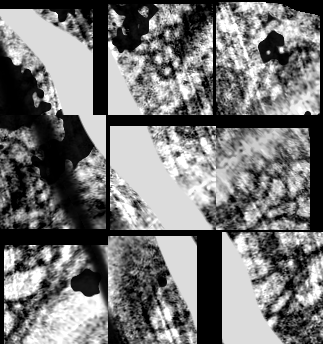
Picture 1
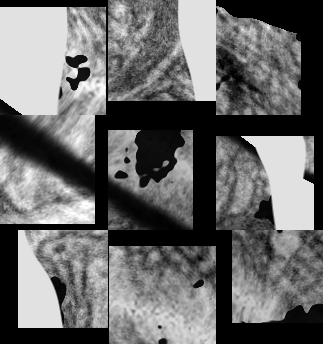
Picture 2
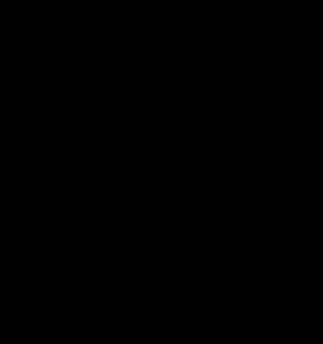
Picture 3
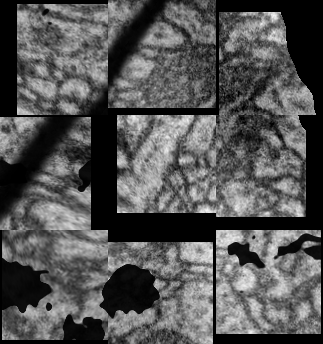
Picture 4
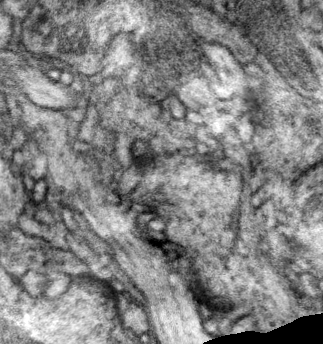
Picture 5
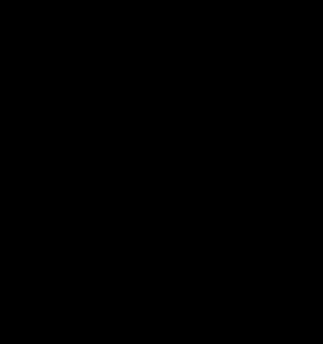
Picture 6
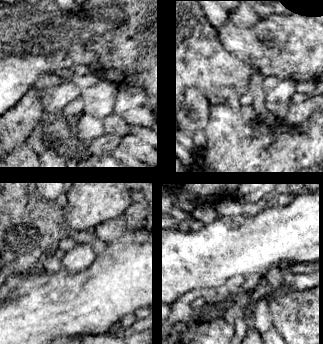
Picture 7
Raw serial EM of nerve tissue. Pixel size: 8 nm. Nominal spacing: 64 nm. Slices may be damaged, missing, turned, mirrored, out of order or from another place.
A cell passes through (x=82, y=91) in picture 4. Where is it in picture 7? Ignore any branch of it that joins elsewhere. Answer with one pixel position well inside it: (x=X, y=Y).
(x=277, y=98)

